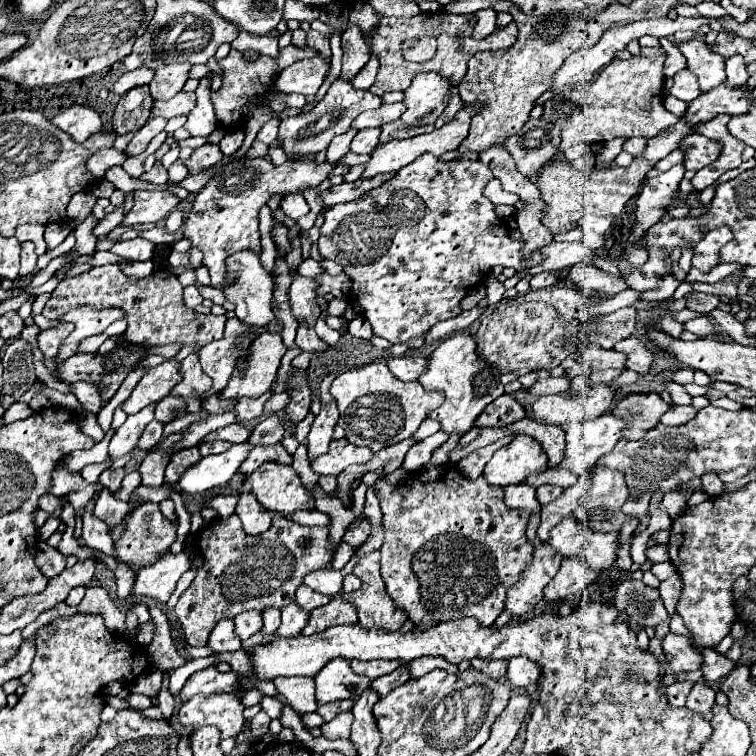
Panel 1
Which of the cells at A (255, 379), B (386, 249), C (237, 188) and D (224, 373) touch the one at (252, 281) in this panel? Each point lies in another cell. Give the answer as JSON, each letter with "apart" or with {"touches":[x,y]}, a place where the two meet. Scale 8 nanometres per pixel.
{"A":{"touches":[249,354]},"B":"apart","C":{"touches":[230,257]},"D":{"touches":[239,322]}}

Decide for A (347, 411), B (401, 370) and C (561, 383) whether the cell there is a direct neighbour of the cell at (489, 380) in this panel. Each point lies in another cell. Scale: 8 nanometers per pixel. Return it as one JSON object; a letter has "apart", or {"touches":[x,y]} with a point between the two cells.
{"A":{"touches":[432,389]},"B":{"touches":[425,368]},"C":"apart"}

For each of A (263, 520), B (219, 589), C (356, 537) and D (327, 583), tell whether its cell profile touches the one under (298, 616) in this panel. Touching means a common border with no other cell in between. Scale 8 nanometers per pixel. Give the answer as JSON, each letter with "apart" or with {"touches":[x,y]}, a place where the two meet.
{"A":"apart","B":{"touches":[288,604]},"C":"apart","D":"apart"}

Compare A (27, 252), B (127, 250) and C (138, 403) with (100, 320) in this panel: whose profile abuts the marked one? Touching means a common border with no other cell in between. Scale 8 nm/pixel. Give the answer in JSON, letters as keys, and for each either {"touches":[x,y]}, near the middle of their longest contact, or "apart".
{"A":"apart","B":"apart","C":"apart"}

